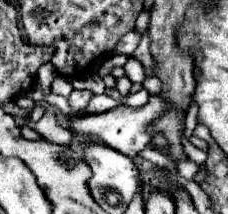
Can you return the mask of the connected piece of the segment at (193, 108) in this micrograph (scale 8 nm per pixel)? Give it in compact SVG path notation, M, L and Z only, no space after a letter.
M191 98L191 104L185 118L185 130L183 133L187 139L191 137L191 135L193 134L193 130L197 125L197 112L198 106L197 104L195 104L193 98Z

